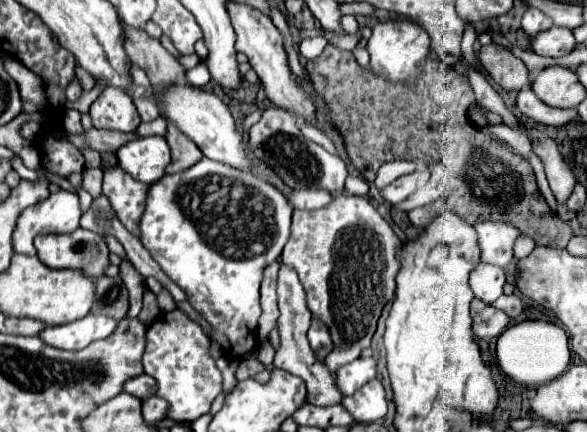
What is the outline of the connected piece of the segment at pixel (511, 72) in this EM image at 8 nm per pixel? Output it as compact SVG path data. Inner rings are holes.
M497 44L483 46L479 50L479 62L503 90L519 92L531 86L531 76L523 60L515 58L503 46L497 46Z

